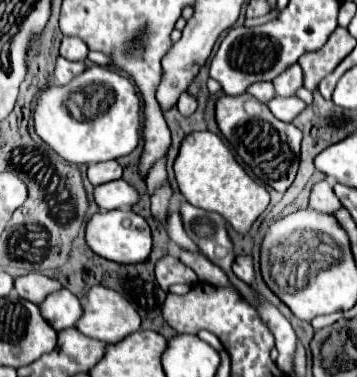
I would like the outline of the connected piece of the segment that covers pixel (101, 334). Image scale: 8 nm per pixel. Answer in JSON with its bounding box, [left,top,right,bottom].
[76,286,140,344]

